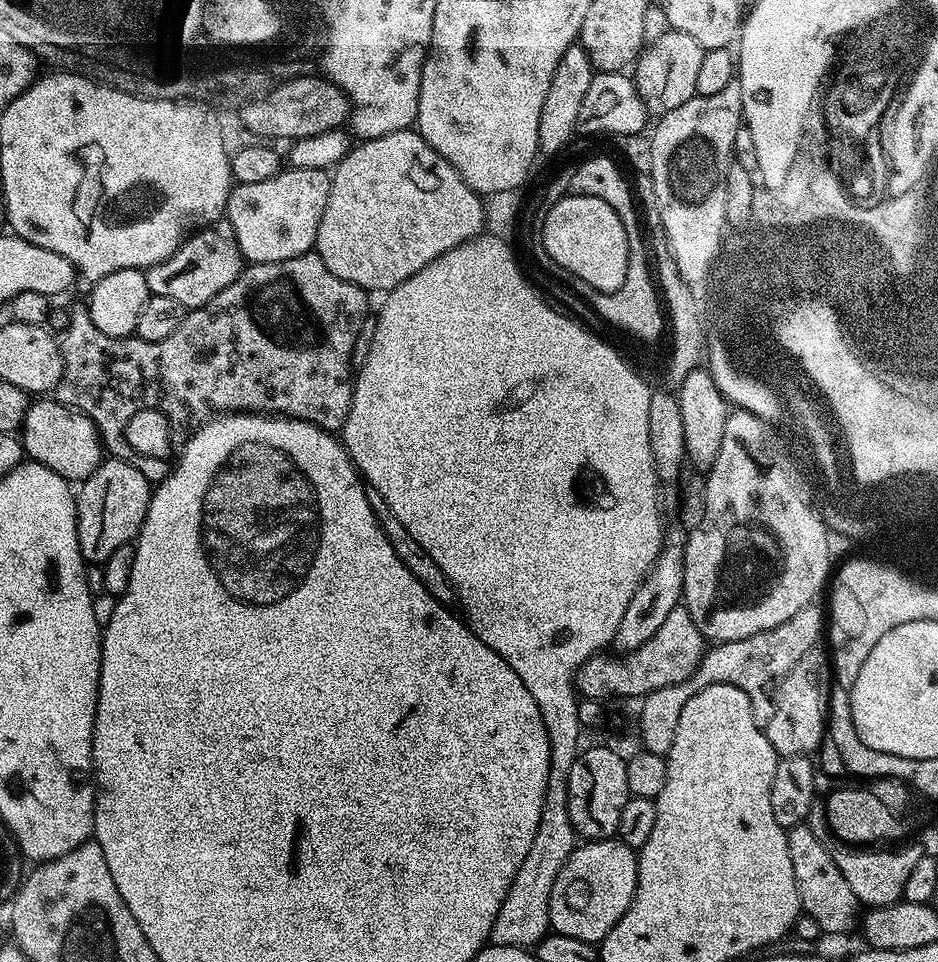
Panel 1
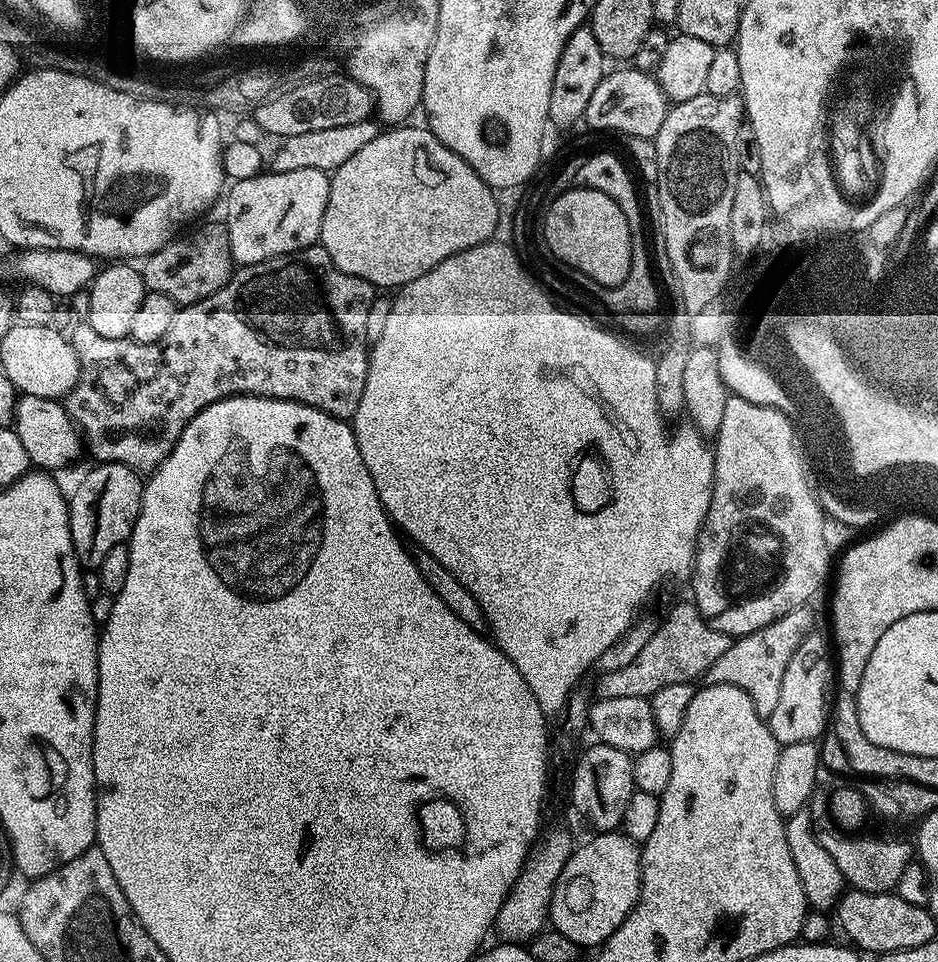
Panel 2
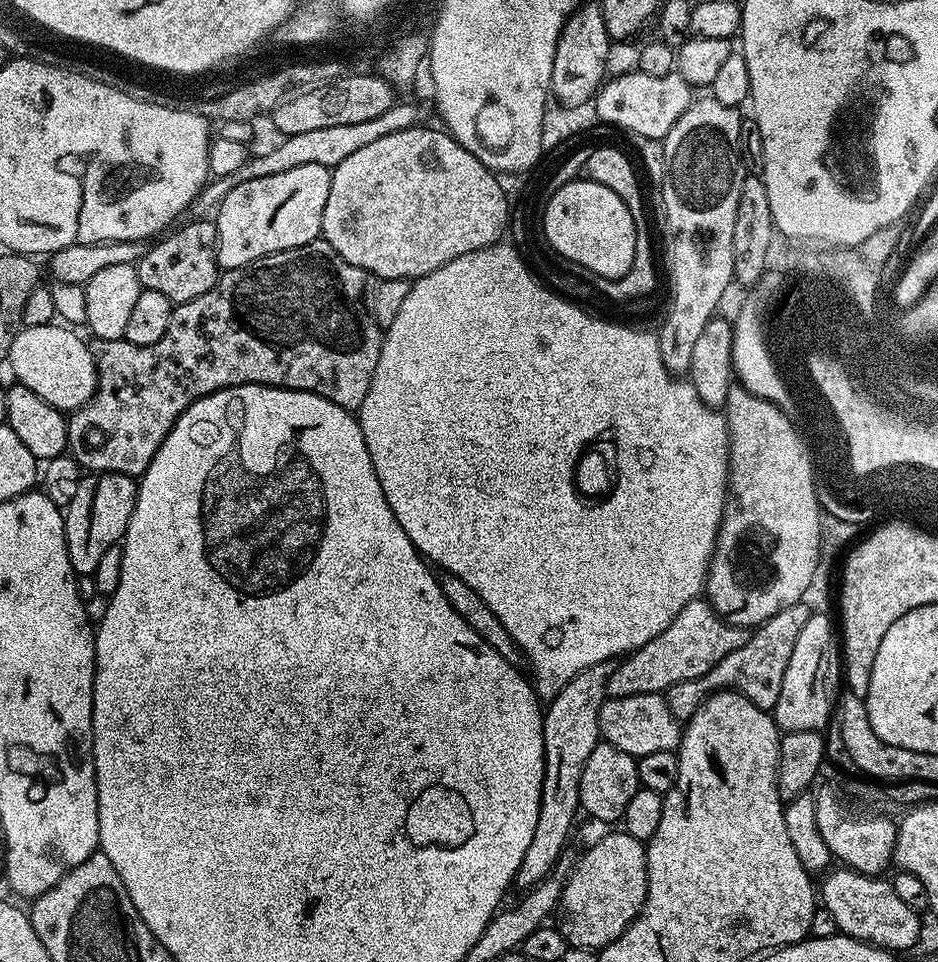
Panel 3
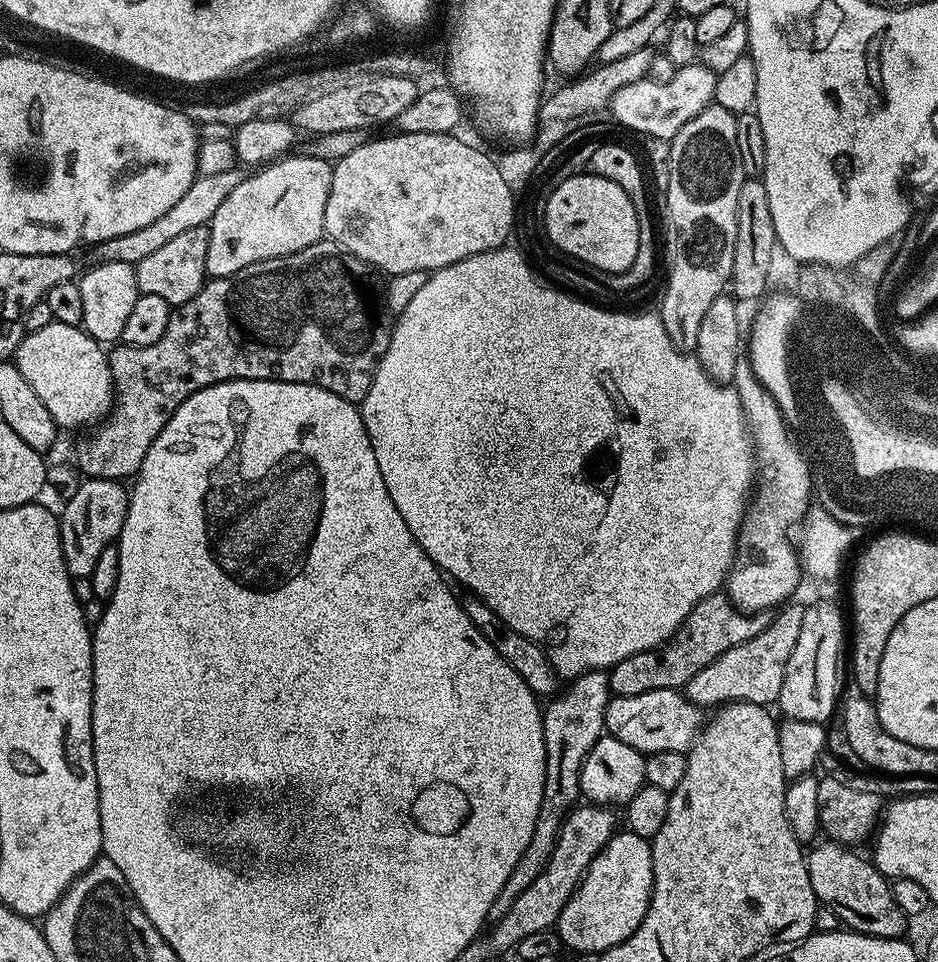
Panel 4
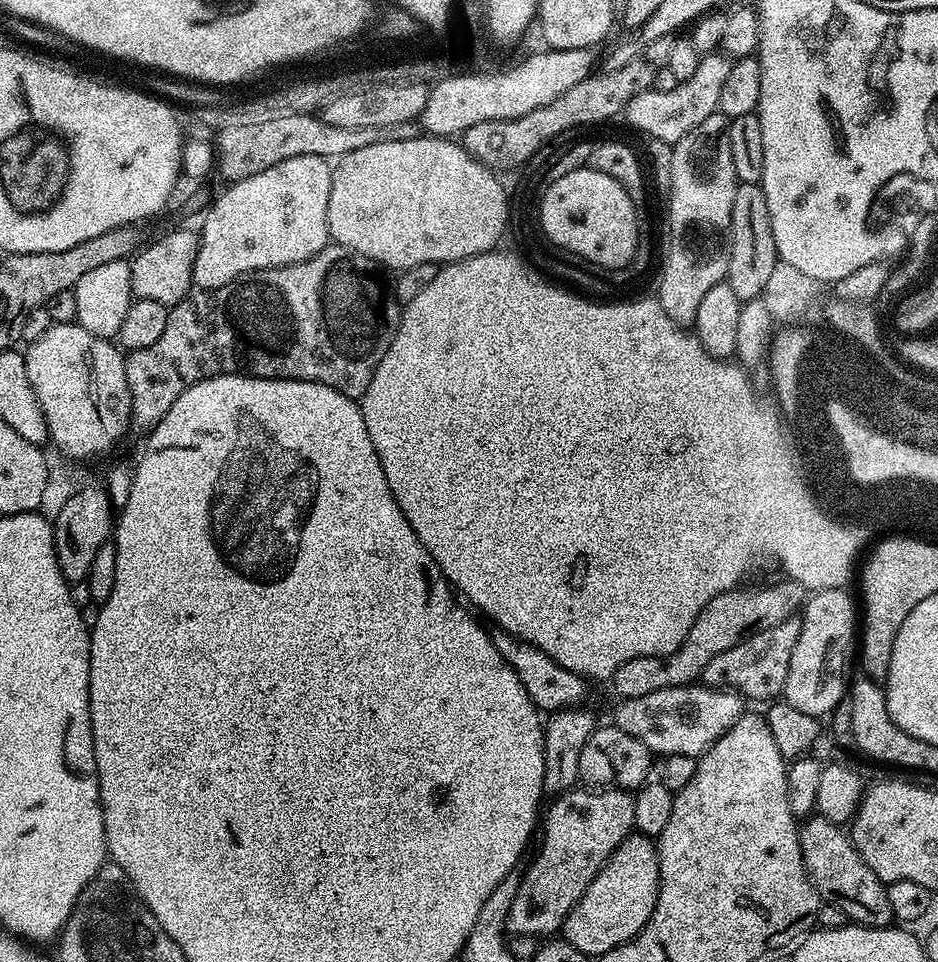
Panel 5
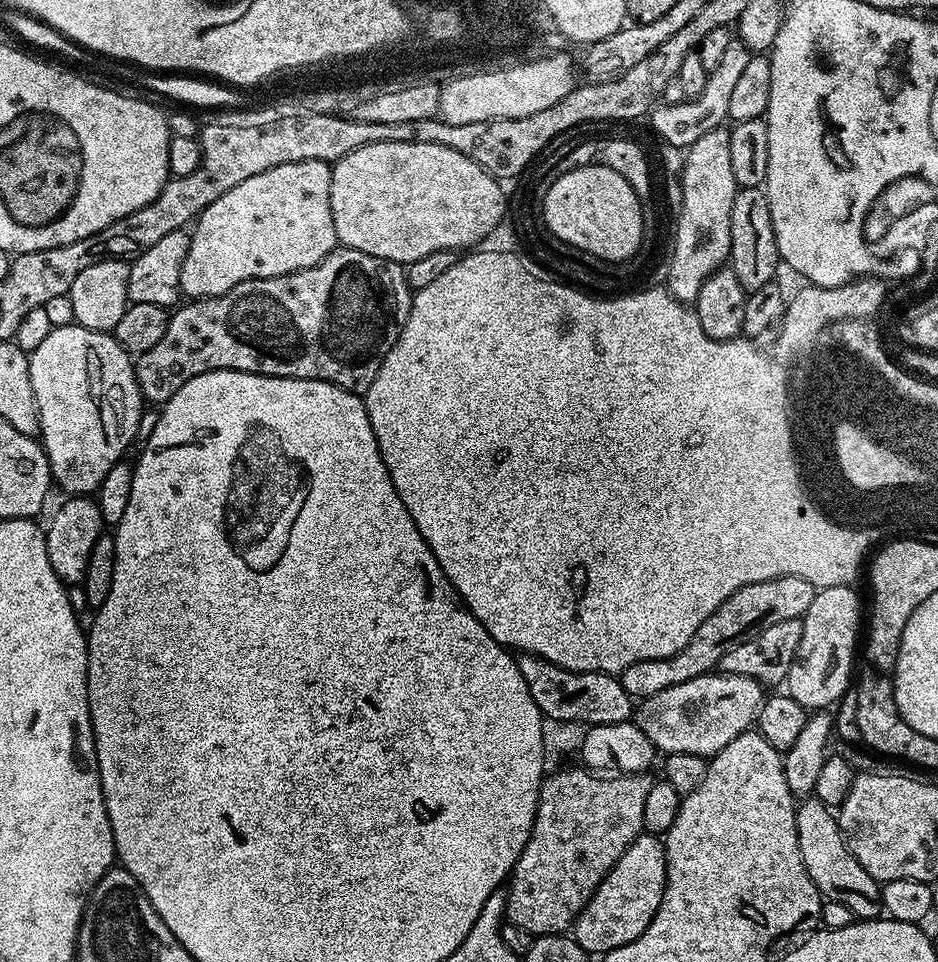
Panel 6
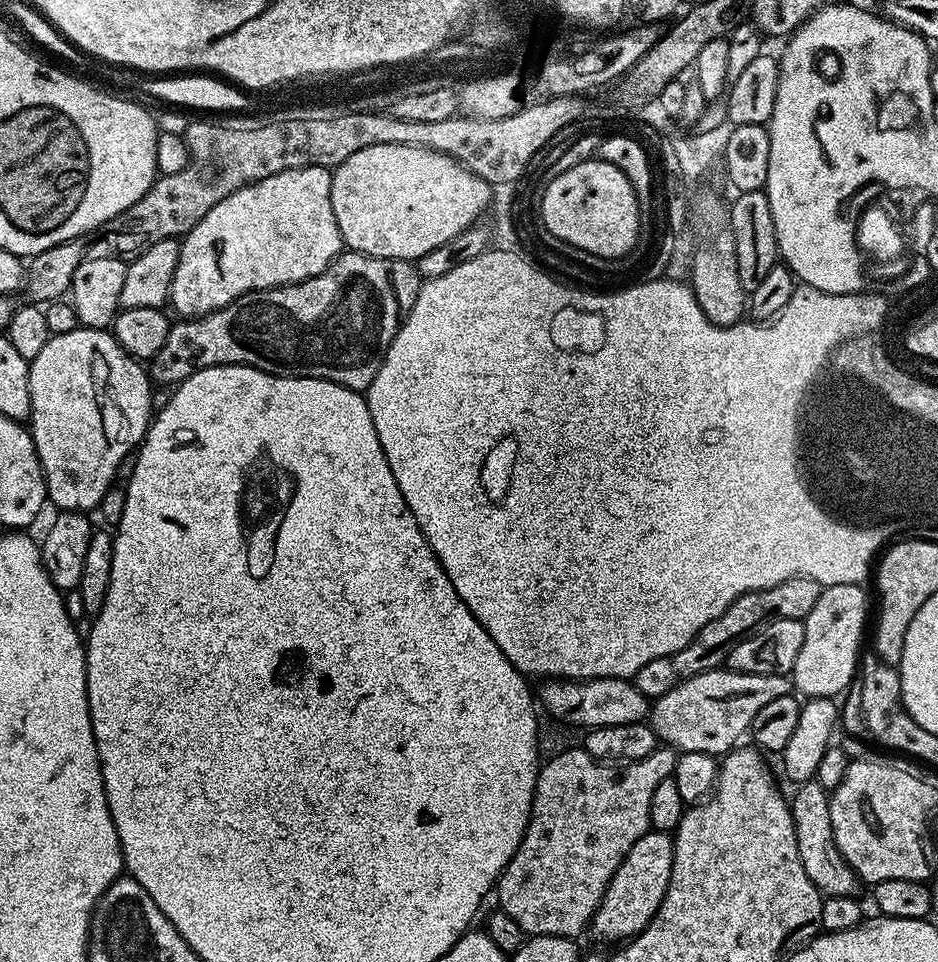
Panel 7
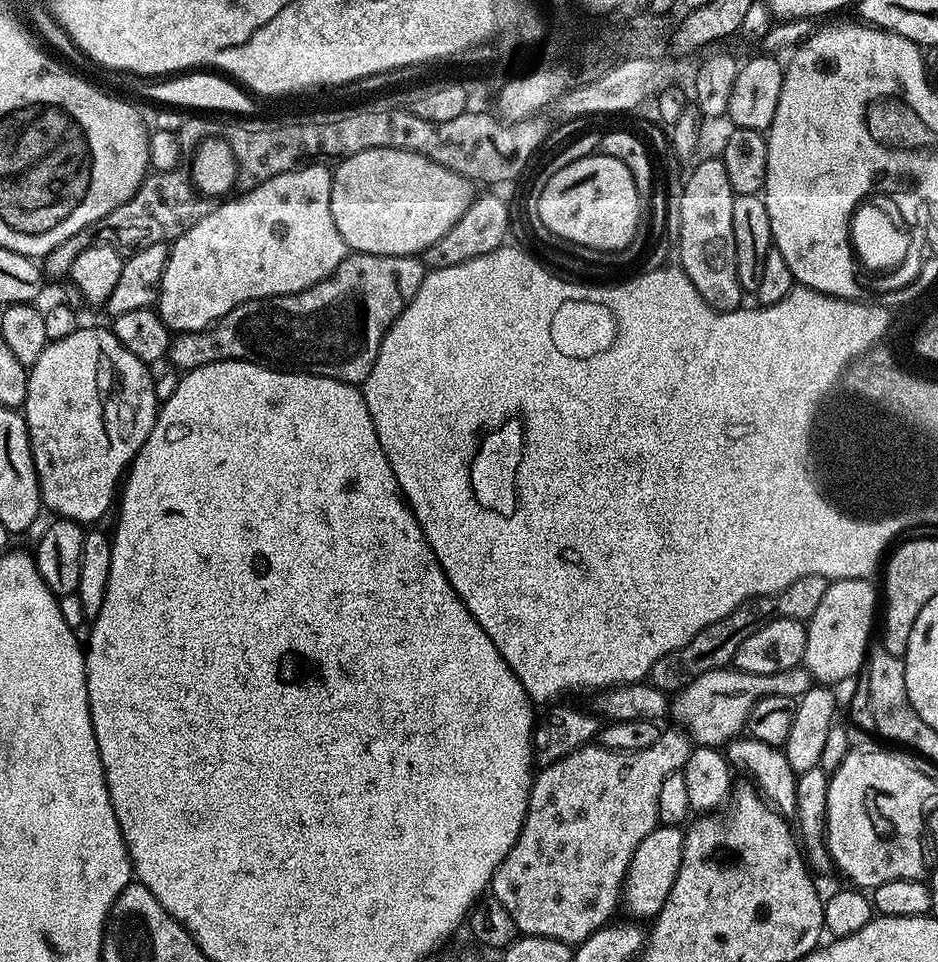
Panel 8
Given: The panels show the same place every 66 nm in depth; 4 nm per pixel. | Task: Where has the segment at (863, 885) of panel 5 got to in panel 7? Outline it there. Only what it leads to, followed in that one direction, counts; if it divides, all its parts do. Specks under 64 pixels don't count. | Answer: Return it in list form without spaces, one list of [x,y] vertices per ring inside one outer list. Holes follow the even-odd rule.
[[[813,778],[805,784],[799,785],[795,791],[796,793],[790,796],[790,807],[794,818],[794,830],[798,838],[798,858],[802,858],[802,866],[806,866],[806,878],[810,878],[810,882],[814,882],[816,889],[825,897],[856,896],[859,888],[862,888],[862,881],[854,869],[848,865],[846,858],[842,858],[842,854],[834,842],[834,830],[830,826],[830,810],[828,809],[829,789],[824,788]]]

